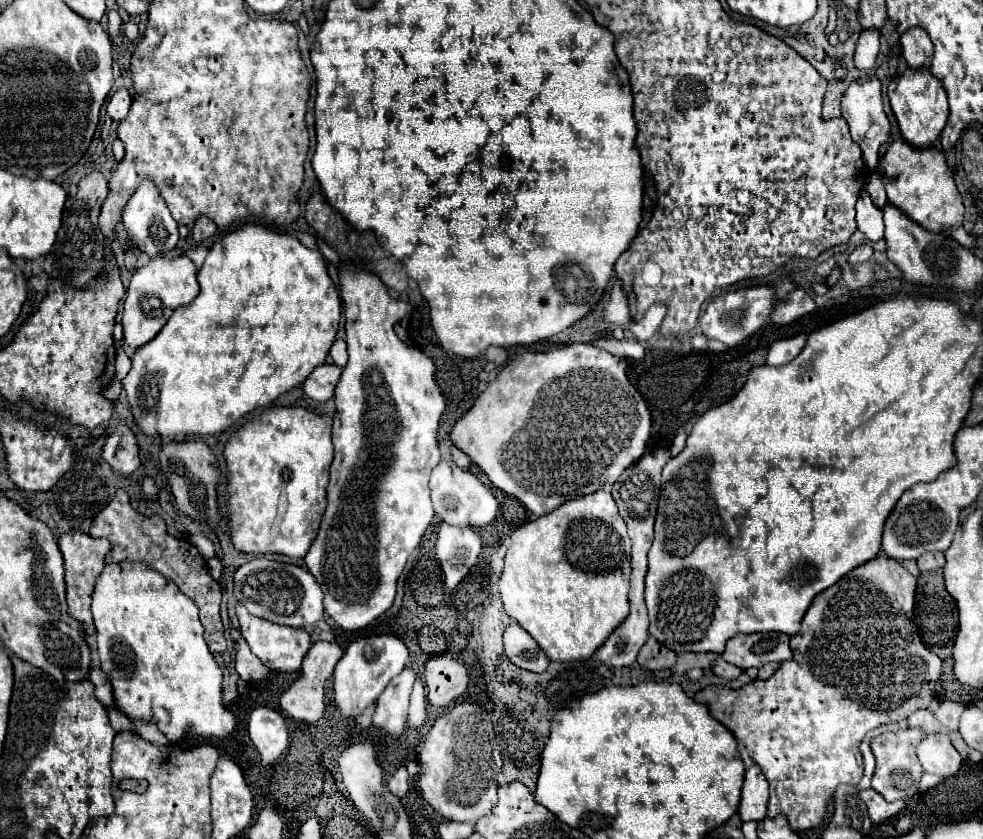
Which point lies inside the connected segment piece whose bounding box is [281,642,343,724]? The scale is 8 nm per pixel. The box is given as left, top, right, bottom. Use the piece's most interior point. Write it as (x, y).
(303, 700)

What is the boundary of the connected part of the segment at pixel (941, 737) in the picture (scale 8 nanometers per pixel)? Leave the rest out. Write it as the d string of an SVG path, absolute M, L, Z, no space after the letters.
M929 734L917 746L917 756L925 772L951 776L961 768L963 758L953 748L951 740L945 734Z

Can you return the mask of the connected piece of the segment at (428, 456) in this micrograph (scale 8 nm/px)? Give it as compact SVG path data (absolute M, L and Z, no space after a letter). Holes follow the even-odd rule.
M341 266L341 298L345 304L345 342L349 362L343 368L341 380L335 388L337 412L333 416L333 446L335 458L331 462L331 478L327 486L327 508L321 518L319 534L313 540L305 564L307 570L319 582L325 598L325 612L343 630L361 630L375 618L387 612L395 600L395 584L409 554L421 544L425 530L433 520L433 506L429 498L429 474L441 460L437 446L437 428L445 410L445 400L435 382L435 364L423 352L407 346L393 332L393 324L407 312L405 304L395 300L383 282L373 274L357 266ZM367 374L377 374L385 388L389 388L389 404L371 404L383 400L383 388L375 386L375 380L365 380Z

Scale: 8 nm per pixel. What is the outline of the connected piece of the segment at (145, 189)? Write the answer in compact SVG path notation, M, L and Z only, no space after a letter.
M143 182L137 192L131 196L131 200L127 202L125 210L123 210L123 226L133 242L133 246L147 254L147 256L159 256L159 254L165 254L169 250L175 248L177 240L179 240L179 232L177 232L177 222L173 220L165 200L161 198L159 190L155 184L151 182Z

